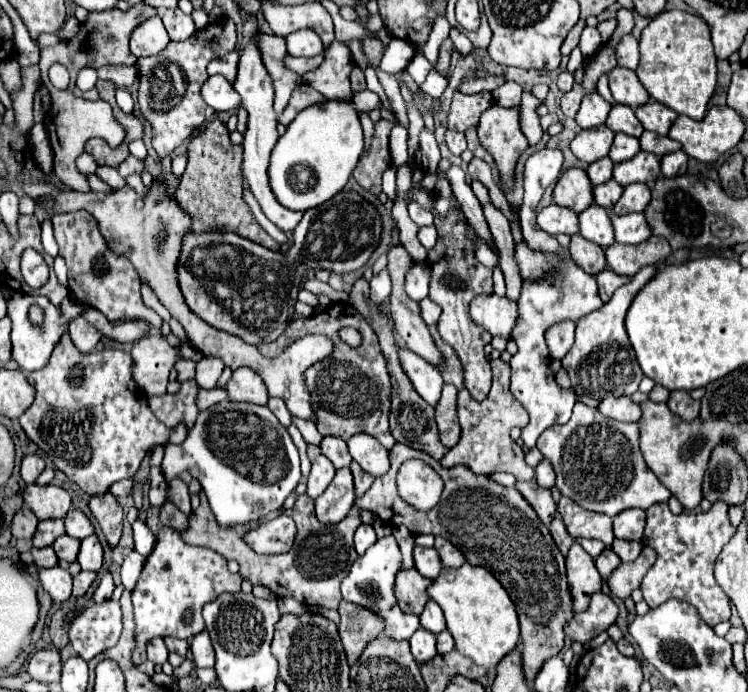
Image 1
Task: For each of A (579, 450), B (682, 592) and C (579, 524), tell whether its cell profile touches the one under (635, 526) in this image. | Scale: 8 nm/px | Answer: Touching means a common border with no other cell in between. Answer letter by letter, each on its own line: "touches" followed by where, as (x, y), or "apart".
A: touches (630, 507)
B: touches (645, 525)
C: touches (612, 528)

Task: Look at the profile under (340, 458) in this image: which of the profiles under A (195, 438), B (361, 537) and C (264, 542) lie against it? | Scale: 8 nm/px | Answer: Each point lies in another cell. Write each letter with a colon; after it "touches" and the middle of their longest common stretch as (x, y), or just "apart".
A: apart
B: apart
C: apart

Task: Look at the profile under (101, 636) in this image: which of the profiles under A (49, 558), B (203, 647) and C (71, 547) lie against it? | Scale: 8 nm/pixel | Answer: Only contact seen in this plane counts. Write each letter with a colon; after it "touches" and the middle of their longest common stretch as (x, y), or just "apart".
A: apart
B: apart
C: apart

